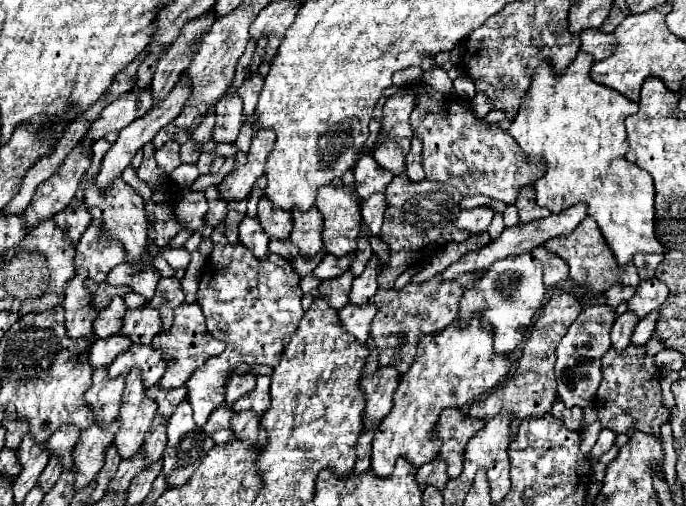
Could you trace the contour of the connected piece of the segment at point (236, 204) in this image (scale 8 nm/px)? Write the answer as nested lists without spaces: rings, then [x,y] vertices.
[[[247,199],[243,201],[233,201],[229,203],[229,213],[225,219],[225,235],[231,243],[239,241],[239,221],[247,215]]]

